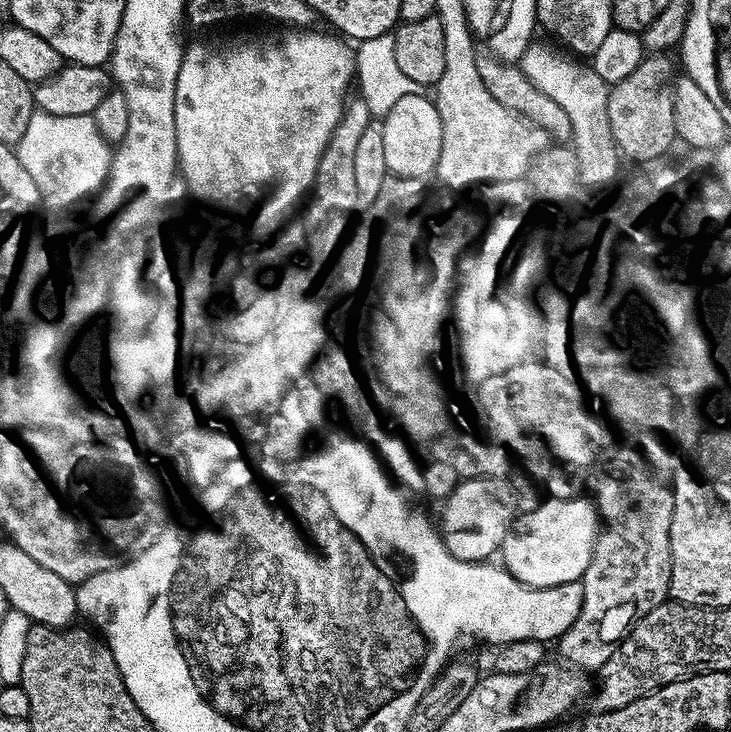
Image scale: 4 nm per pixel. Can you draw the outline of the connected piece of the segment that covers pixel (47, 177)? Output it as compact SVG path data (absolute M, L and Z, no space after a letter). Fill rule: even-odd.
M39 110L33 111L26 125L26 134L22 134L14 151L26 174L34 178L41 201L63 210L71 209L77 202L87 201L87 196L95 192L97 195L103 189L108 181L113 154L91 116L55 116Z

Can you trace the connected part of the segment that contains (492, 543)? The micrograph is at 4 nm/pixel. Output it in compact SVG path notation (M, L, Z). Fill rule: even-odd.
M468 478L461 481L447 497L446 526L444 537L447 549L460 561L478 561L483 563L495 551L503 547L505 538L515 527L520 507L515 487L498 479Z

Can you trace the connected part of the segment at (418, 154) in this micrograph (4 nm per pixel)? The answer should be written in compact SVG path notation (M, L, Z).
M406 94L406 98L401 98L390 109L390 114L386 114L382 119L384 121L382 146L386 150L386 166L389 173L419 180L431 177L435 173L436 163L442 154L442 118L438 114L435 103L427 95Z

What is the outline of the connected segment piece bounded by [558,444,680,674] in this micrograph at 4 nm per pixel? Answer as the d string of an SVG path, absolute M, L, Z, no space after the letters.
M648 444L644 448L644 456L640 452L624 452L620 456L620 469L617 470L616 476L609 475L604 483L598 489L598 507L600 510L600 536L596 539L594 546L594 554L590 558L590 566L586 566L584 571L584 601L582 602L582 610L578 610L578 618L574 618L574 626L570 626L570 630L566 630L560 635L558 647L560 647L559 659L565 665L571 666L576 670L583 670L585 673L595 673L600 667L608 661L614 654L614 650L620 647L623 640L630 634L630 630L634 630L634 626L638 626L638 622L642 618L646 618L646 614L650 614L650 610L654 610L654 606L665 603L669 599L668 587L670 586L670 566L672 559L670 558L670 532L672 519L674 518L675 508L675 490L676 477L678 475L678 467L680 460L667 448L664 444Z

